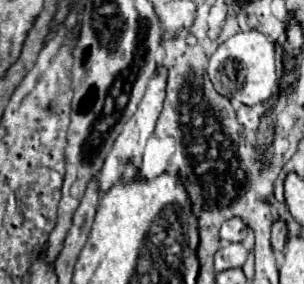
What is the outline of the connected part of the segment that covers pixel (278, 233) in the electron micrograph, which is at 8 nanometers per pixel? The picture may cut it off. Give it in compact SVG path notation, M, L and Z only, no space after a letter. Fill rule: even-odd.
M278 219L274 225L272 225L272 247L276 251L282 251L284 245L286 245L286 237L288 237L288 227L282 219Z

